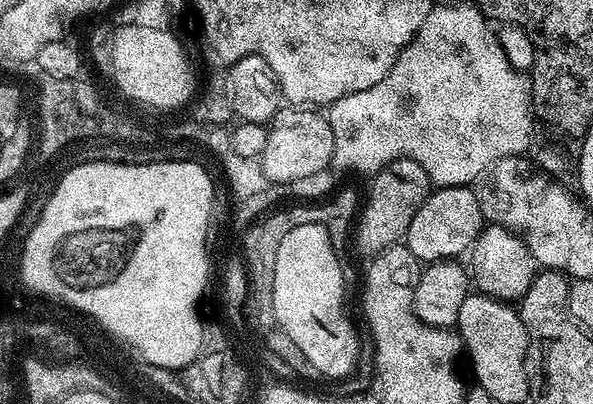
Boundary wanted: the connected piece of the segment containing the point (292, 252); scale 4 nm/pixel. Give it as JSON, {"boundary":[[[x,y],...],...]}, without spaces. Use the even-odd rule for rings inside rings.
{"boundary":[[[317,222],[298,224],[298,228],[290,228],[290,232],[282,236],[274,267],[273,302],[277,322],[291,340],[298,344],[306,360],[310,360],[325,379],[346,377],[360,358],[360,342],[356,339],[356,330],[344,311],[344,270],[336,254],[339,254],[338,247],[332,242],[326,227]]]}

